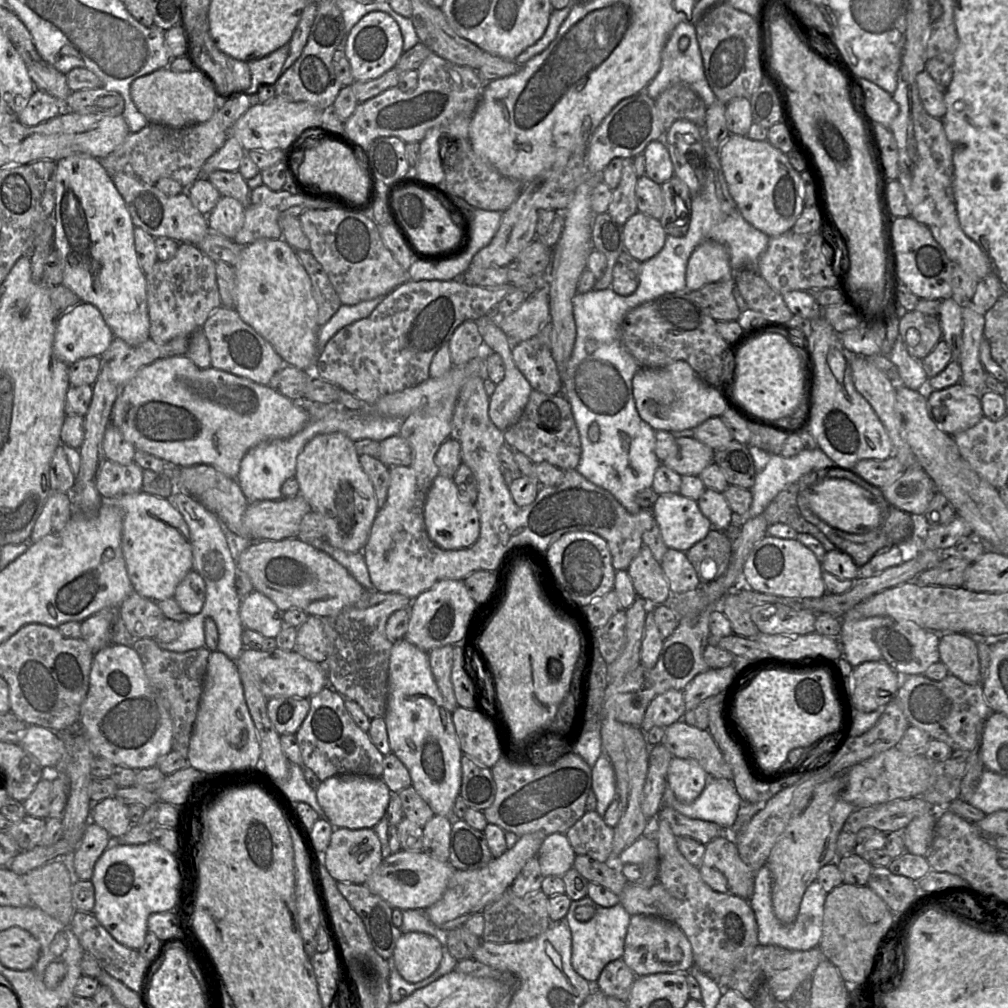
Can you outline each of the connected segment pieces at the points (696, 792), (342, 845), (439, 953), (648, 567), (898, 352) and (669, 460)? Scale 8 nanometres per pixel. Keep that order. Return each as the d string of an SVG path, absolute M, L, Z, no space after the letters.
M673 757L667 771L667 786L683 803L691 803L702 793L709 775L693 759Z
M334 828L323 858L333 879L352 884L365 884L383 860L381 843L373 828Z
M421 932L402 933L396 942L391 965L408 983L418 983L431 976L443 956L442 944L433 936Z
M642 545L627 572L637 595L649 605L664 604L671 597L672 593L661 563L654 558L646 545Z
M900 334L888 357L898 368L900 383L897 384L918 390L928 399L928 394L932 390L927 387L928 376L922 367L922 360L915 359L909 354Z
M694 437L676 438L667 458L662 462L679 475L699 476L714 462L715 451Z

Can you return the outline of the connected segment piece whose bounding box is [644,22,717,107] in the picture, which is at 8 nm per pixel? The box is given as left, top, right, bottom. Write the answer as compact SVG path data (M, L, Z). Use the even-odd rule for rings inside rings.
M680 22L677 24L662 50L661 59L660 70L644 90L652 99L655 100L664 90L676 83L685 83L697 93L706 107L711 106L717 101L704 73L695 23Z

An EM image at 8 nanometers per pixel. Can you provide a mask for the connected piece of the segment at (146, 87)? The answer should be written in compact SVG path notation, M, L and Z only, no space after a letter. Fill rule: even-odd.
M169 67L135 79L130 96L137 109L149 122L180 128L209 120L220 101L204 76L196 71L174 71Z

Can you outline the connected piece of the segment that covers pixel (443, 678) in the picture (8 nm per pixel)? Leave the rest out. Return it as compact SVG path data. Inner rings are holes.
M448 644L428 652L435 682L443 696L446 709L451 713L458 706L451 681L453 651L454 645Z

